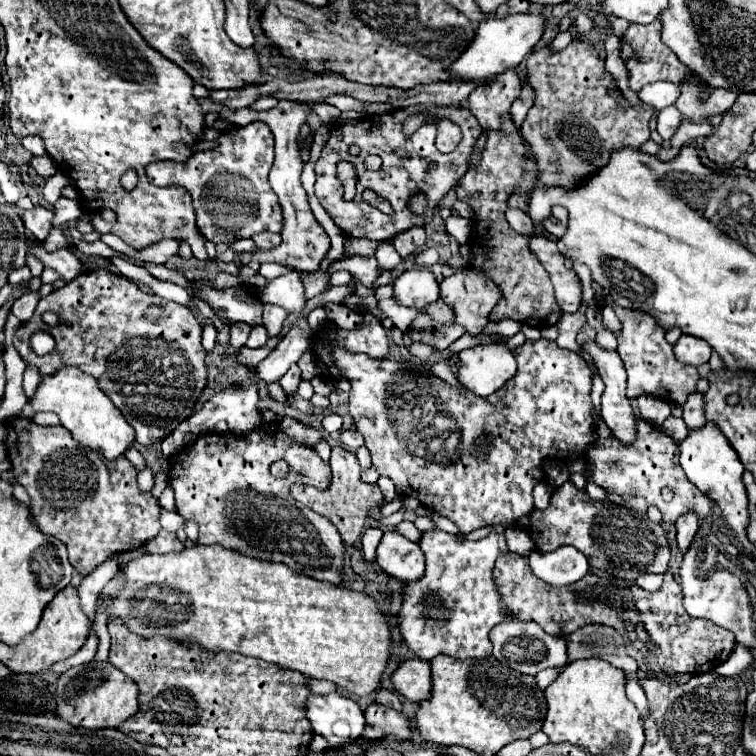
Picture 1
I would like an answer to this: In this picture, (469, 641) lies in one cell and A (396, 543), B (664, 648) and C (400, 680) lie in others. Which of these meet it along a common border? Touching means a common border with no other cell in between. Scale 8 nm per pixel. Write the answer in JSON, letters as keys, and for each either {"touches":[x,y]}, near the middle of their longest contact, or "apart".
{"A":{"touches":[425,565]},"B":{"touches":[497,584]},"C":{"touches":[423,659]}}

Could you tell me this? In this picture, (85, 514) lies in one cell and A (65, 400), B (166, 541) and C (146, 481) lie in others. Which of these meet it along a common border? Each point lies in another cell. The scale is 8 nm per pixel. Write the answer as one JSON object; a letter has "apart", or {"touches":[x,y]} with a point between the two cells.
{"A":{"touches":[88,447]},"B":{"touches":[152,537]},"C":{"touches":[138,485]}}

